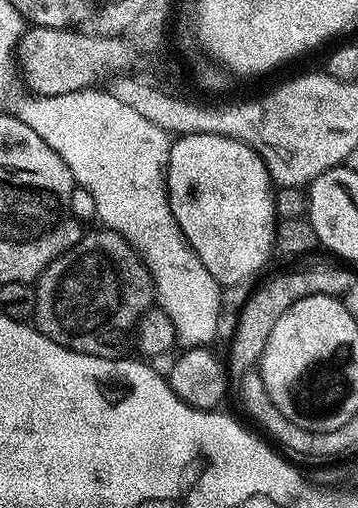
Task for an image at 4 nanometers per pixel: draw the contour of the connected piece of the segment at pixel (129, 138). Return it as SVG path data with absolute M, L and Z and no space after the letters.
M109 90L94 92L76 92L73 96L61 98L30 98L26 109L20 112L21 119L26 121L60 158L72 170L77 187L88 190L96 202L98 220L109 231L120 234L134 247L135 252L144 262L154 283L154 295L157 307L162 309L174 327L174 335L179 345L186 348L200 348L213 345L218 336L218 315L222 301L223 285L208 274L204 262L192 250L188 238L184 238L184 230L180 230L180 222L176 222L176 214L172 214L172 206L166 189L166 167L170 157L172 143L168 133L160 126L148 122L143 115L136 114L130 106L124 106L113 97Z

